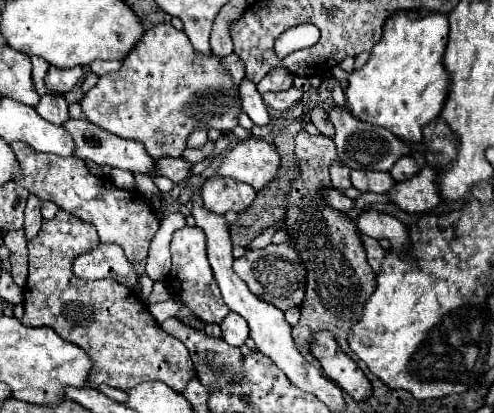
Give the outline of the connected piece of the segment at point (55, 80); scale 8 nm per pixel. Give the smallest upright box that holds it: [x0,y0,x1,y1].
[46,67,84,95]

